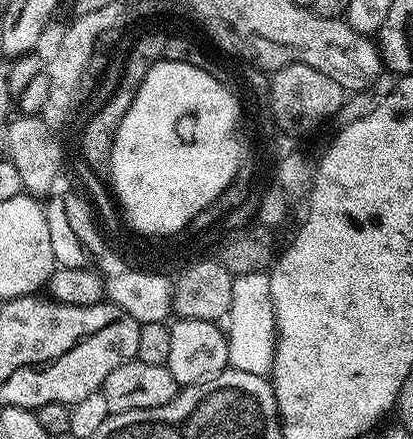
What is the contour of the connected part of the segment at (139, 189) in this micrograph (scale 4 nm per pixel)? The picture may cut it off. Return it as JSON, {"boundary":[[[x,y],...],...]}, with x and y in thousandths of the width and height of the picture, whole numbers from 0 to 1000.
{"boundary":[[[438,137],[375,139],[368,144],[363,164],[354,164],[354,173],[334,200],[324,237],[315,237],[315,246],[286,292],[281,317],[276,319],[276,337],[271,339],[271,385],[266,390],[271,415],[266,412],[266,424],[276,435],[276,451],[286,462],[288,476],[303,476],[310,483],[310,492],[320,499],[320,508],[327,508],[329,517],[339,517],[339,524],[349,526],[426,524],[426,517],[436,515],[438,508],[453,506],[455,497],[472,499],[479,485],[489,483],[545,440],[550,426],[564,415],[571,387],[581,378],[571,371],[574,328],[562,321],[564,271],[571,269],[571,260],[571,239],[564,239],[562,221],[554,221],[545,205],[533,203],[528,182],[484,155],[446,144]]]}

